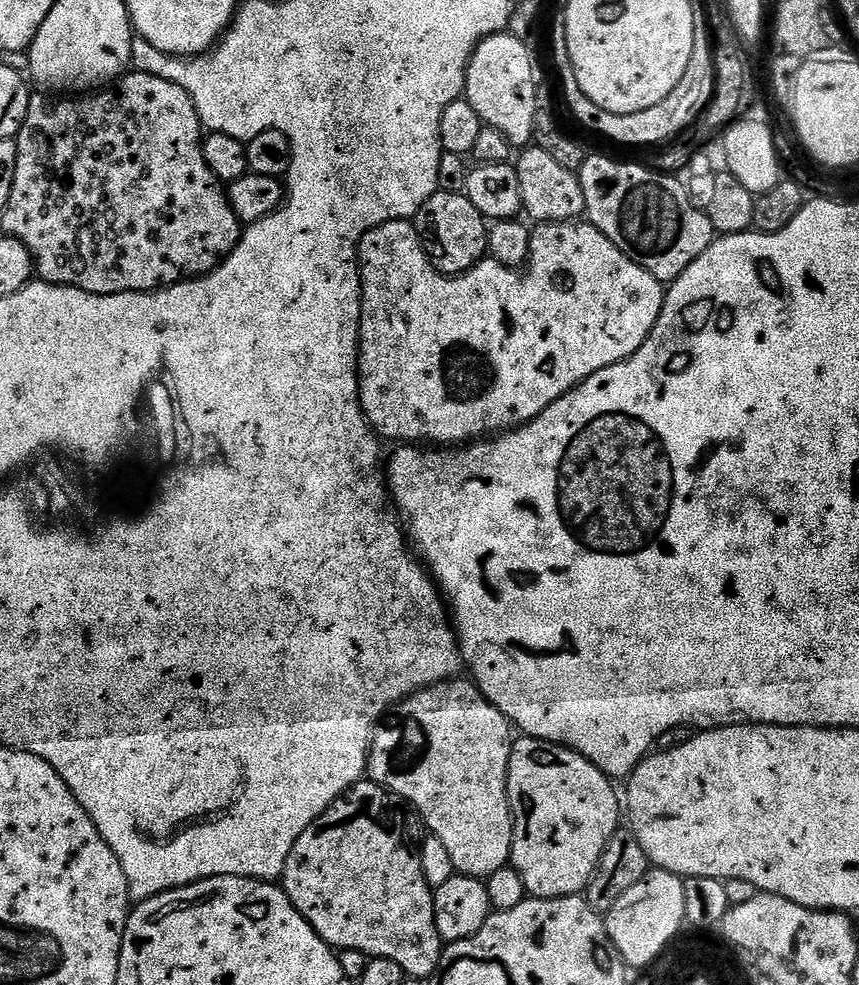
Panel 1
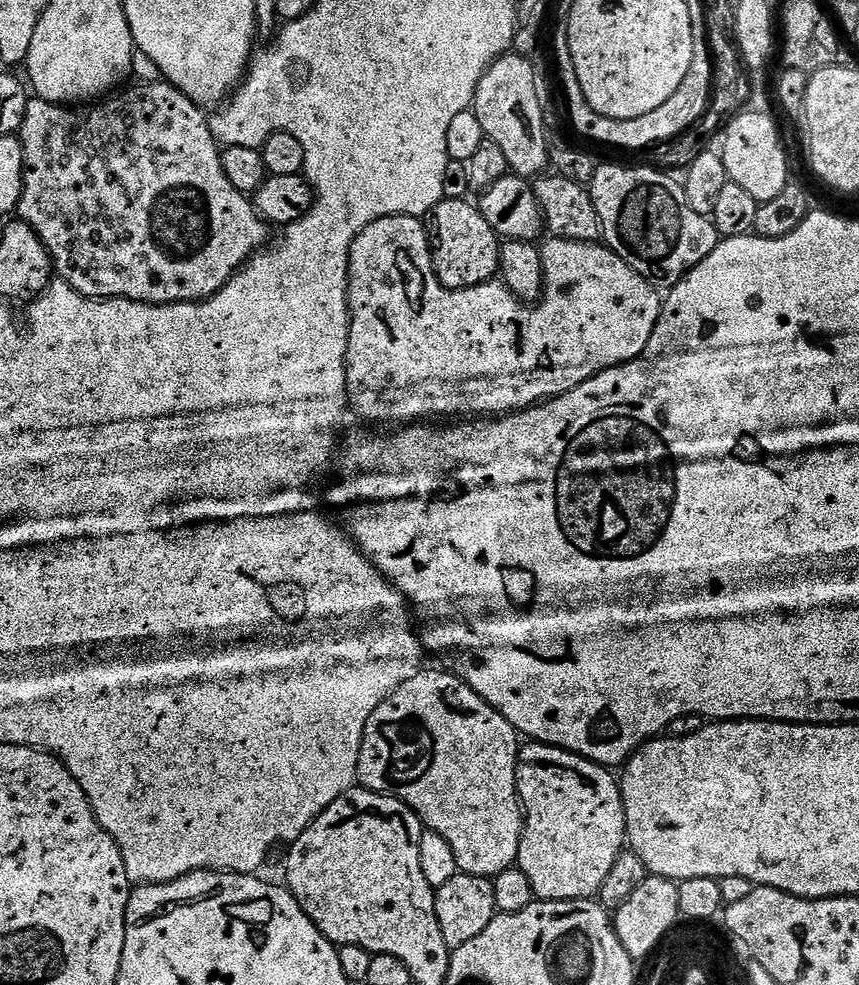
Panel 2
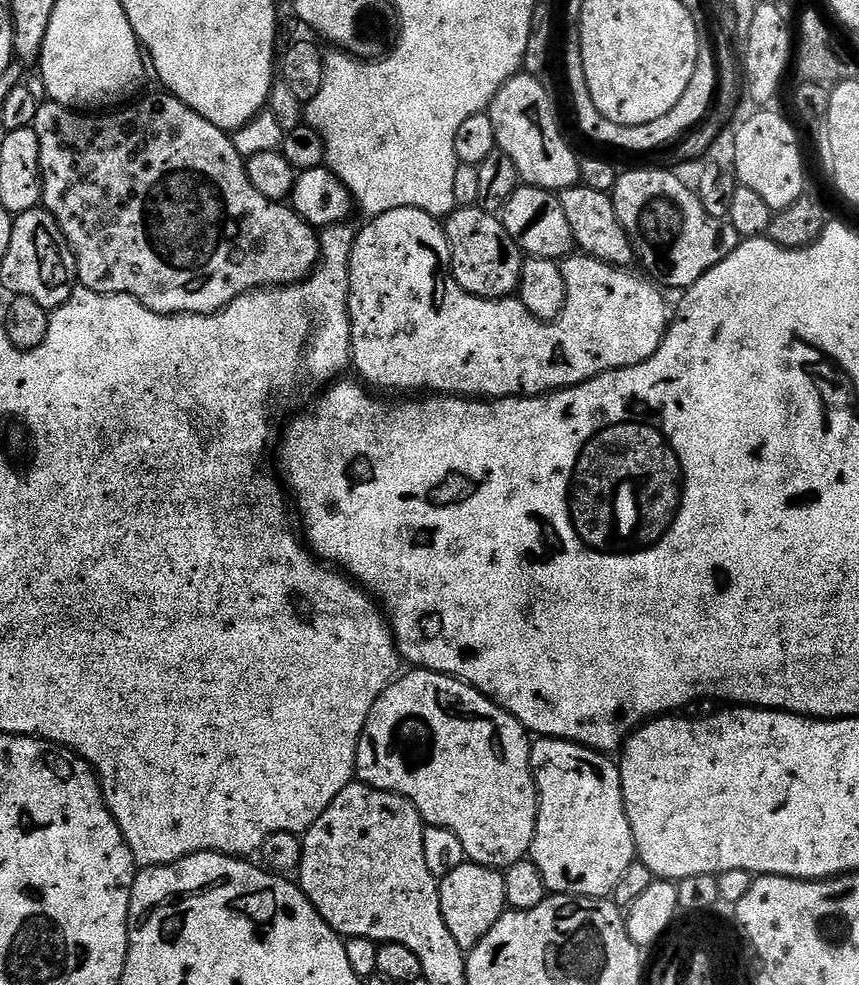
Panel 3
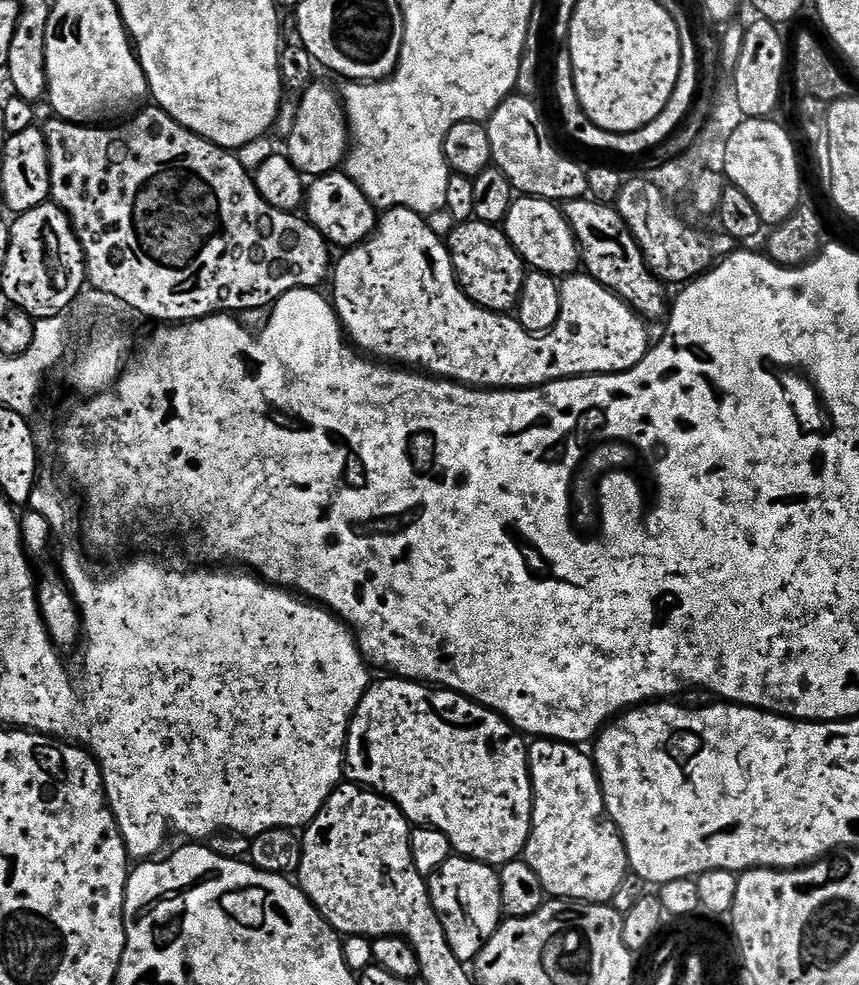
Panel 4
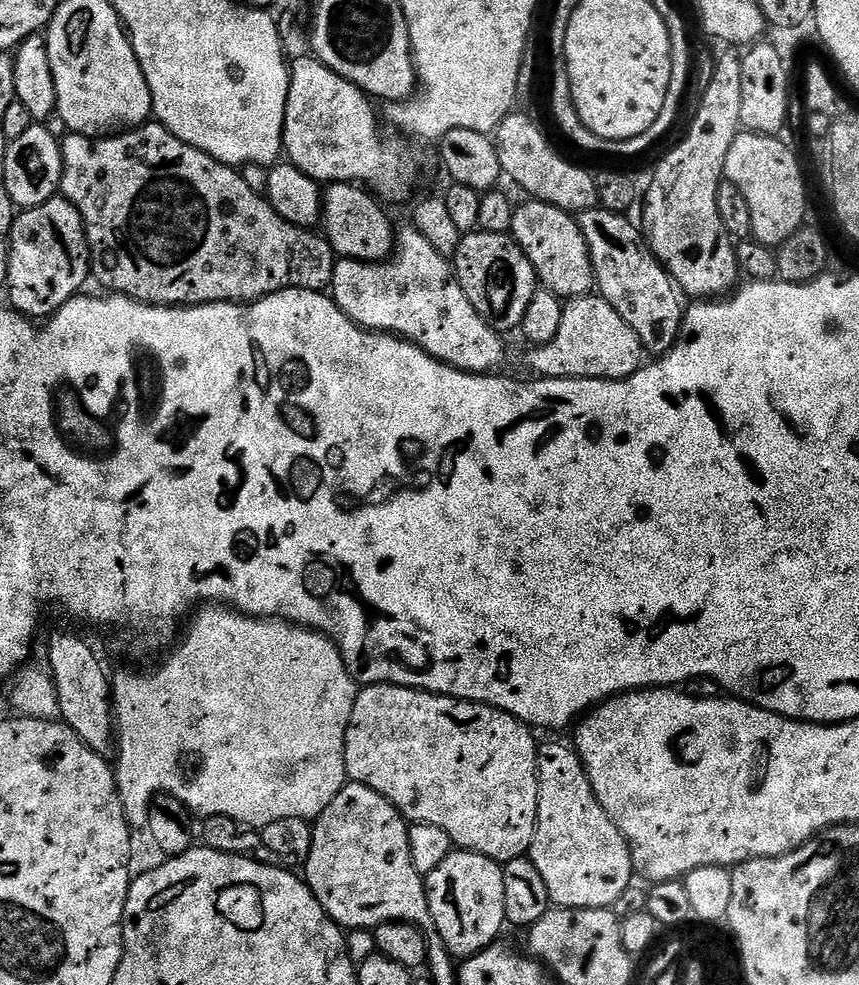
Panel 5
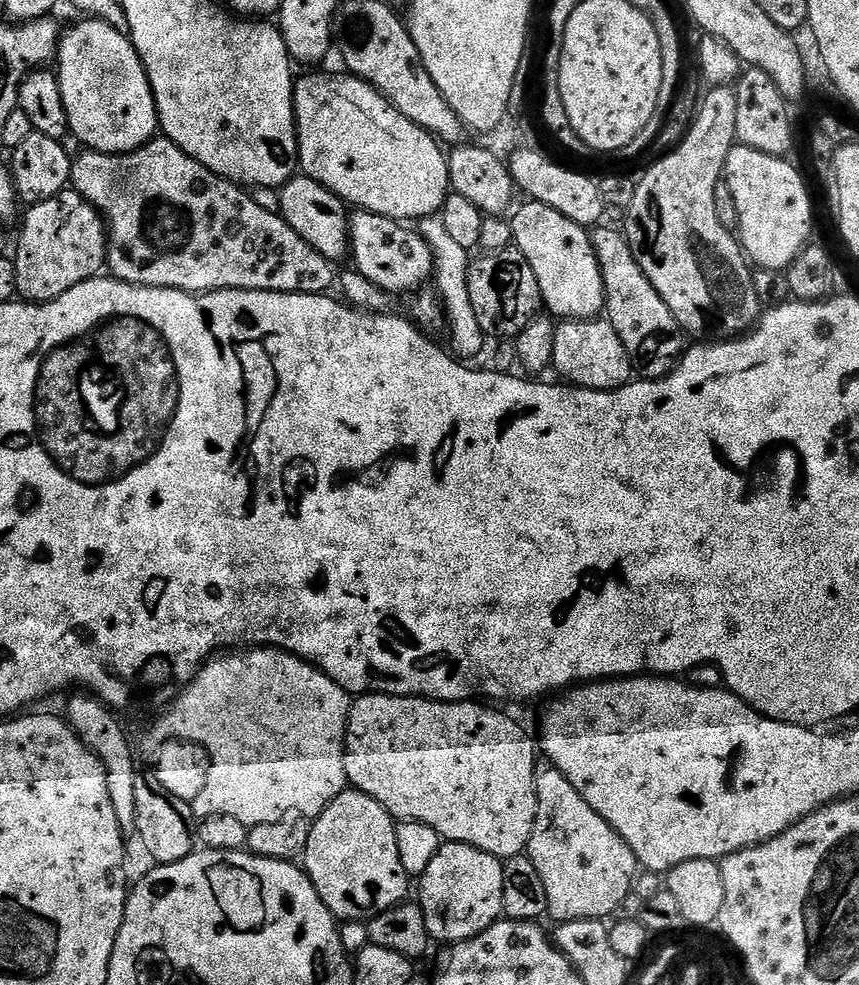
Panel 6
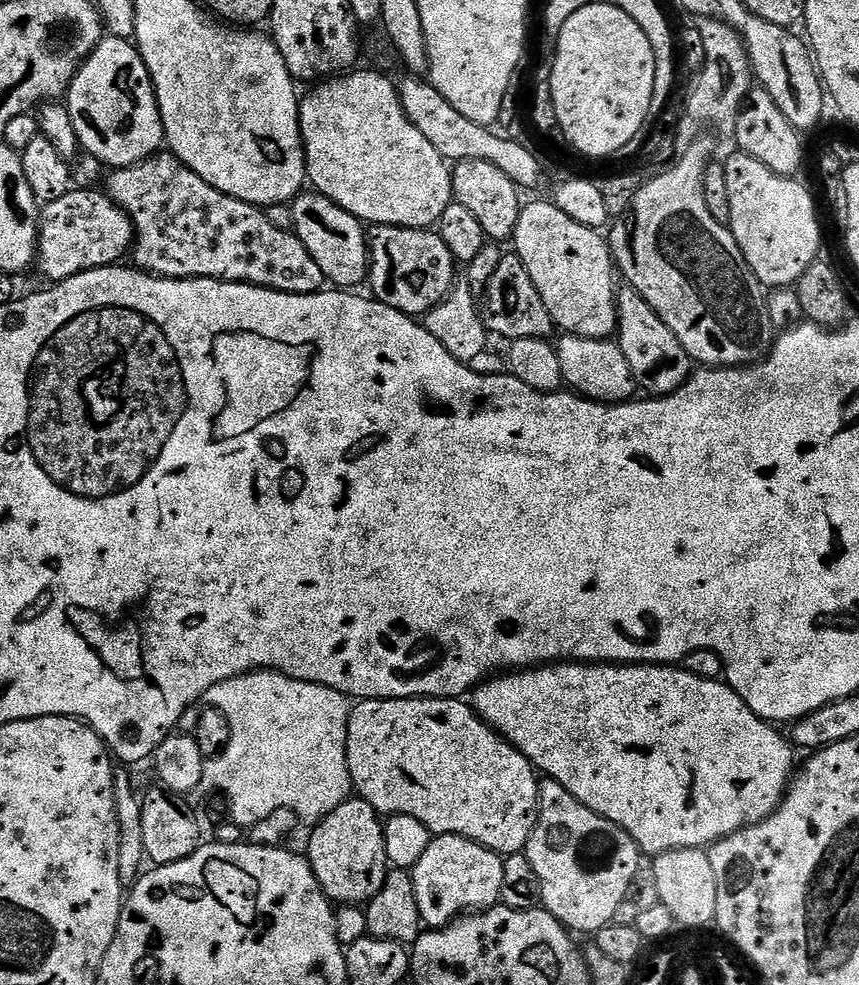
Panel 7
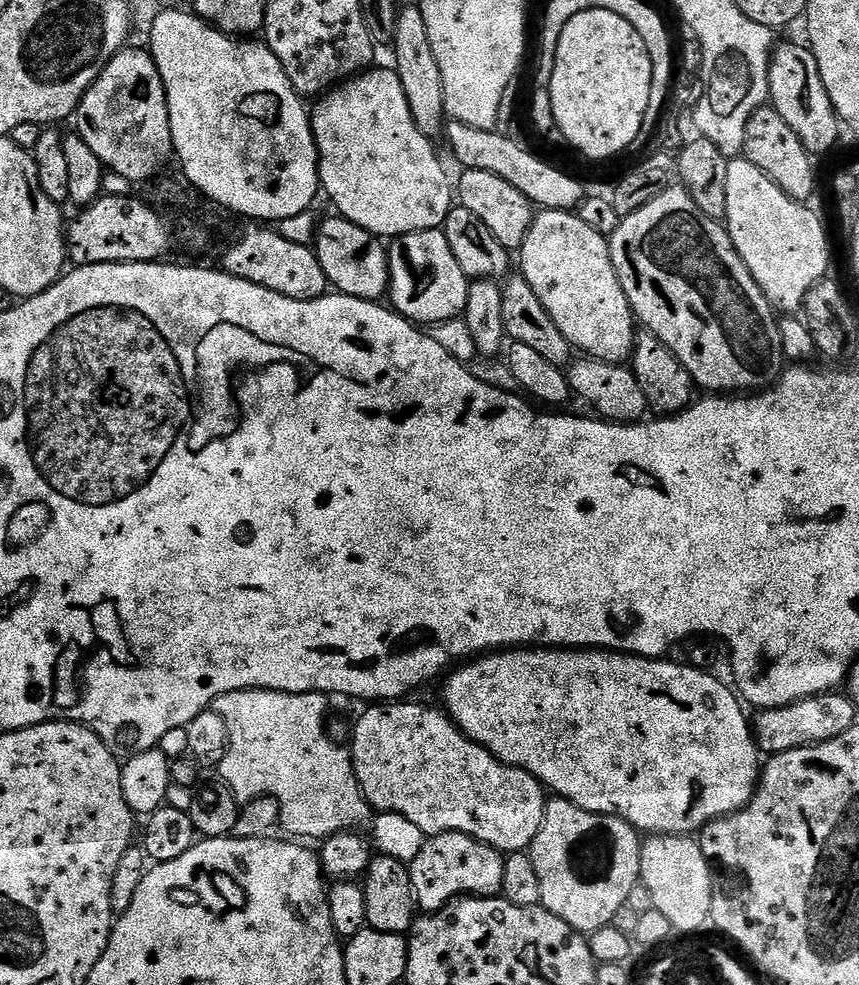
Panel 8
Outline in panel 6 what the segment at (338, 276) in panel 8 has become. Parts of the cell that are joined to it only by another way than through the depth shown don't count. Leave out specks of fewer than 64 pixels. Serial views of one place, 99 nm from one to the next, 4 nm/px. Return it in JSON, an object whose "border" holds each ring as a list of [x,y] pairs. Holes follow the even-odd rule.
{"border":[[[297,174],[279,189],[280,193],[280,215],[318,254],[326,259],[339,262],[343,256],[347,257],[350,252],[350,237],[348,234],[348,221],[350,219],[349,209],[344,201],[338,199],[328,188],[322,186],[317,180],[311,179],[303,174]]]}

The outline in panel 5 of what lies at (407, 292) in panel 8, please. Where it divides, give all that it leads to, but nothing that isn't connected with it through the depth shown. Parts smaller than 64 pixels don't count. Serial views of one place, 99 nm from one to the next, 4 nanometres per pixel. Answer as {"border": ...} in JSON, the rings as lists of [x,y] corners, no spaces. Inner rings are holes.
{"border":[[[359,183],[329,184],[323,189],[322,232],[332,251],[345,260],[379,264],[394,251],[392,220],[384,213],[385,205],[367,187]]]}

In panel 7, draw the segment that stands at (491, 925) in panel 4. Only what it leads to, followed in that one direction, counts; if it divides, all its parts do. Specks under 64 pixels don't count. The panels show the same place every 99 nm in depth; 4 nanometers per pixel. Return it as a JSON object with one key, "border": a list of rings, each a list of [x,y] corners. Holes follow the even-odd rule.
{"border":[[[436,836],[430,846],[426,846],[426,854],[422,854],[422,858],[418,858],[416,865],[410,869],[421,921],[429,929],[445,928],[461,914],[475,914],[486,908],[497,907],[501,903],[503,869],[504,860],[500,853],[491,852],[478,842],[468,840],[464,836]]]}

